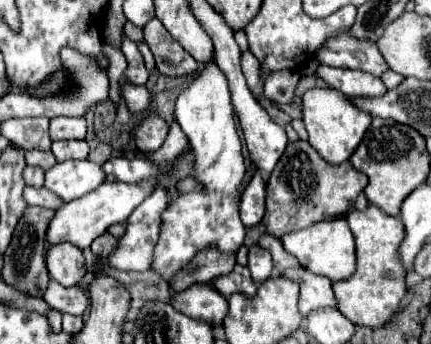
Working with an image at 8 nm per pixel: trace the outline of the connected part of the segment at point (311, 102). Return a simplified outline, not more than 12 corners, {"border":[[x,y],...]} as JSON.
{"border":[[333,88],[303,96],[309,144],[323,160],[347,162],[371,116]]}

